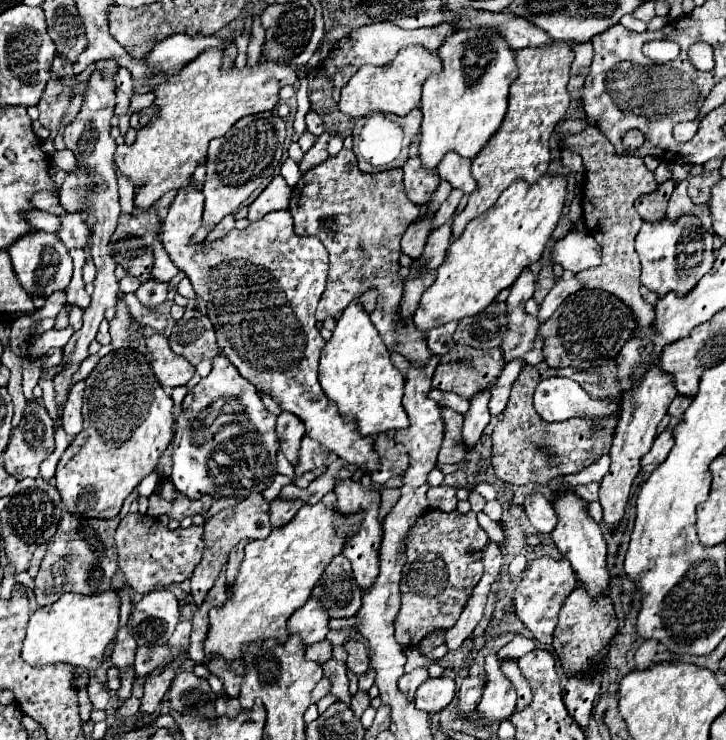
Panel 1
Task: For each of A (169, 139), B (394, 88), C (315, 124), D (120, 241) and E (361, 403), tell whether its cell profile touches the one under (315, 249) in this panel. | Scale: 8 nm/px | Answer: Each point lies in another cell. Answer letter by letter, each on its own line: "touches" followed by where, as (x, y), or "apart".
A: touches (184, 184)
B: apart
C: apart
D: touches (160, 226)
E: touches (334, 401)

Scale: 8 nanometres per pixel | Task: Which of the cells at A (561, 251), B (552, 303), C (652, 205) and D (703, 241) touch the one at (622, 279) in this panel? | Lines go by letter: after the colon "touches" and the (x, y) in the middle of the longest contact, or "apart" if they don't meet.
A: touches (600, 251)
B: touches (578, 280)
C: touches (635, 200)
D: touches (637, 252)

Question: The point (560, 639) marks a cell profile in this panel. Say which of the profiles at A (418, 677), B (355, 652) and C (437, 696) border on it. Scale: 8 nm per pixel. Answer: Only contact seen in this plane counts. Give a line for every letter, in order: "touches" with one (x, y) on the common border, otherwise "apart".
A: apart
B: apart
C: apart

